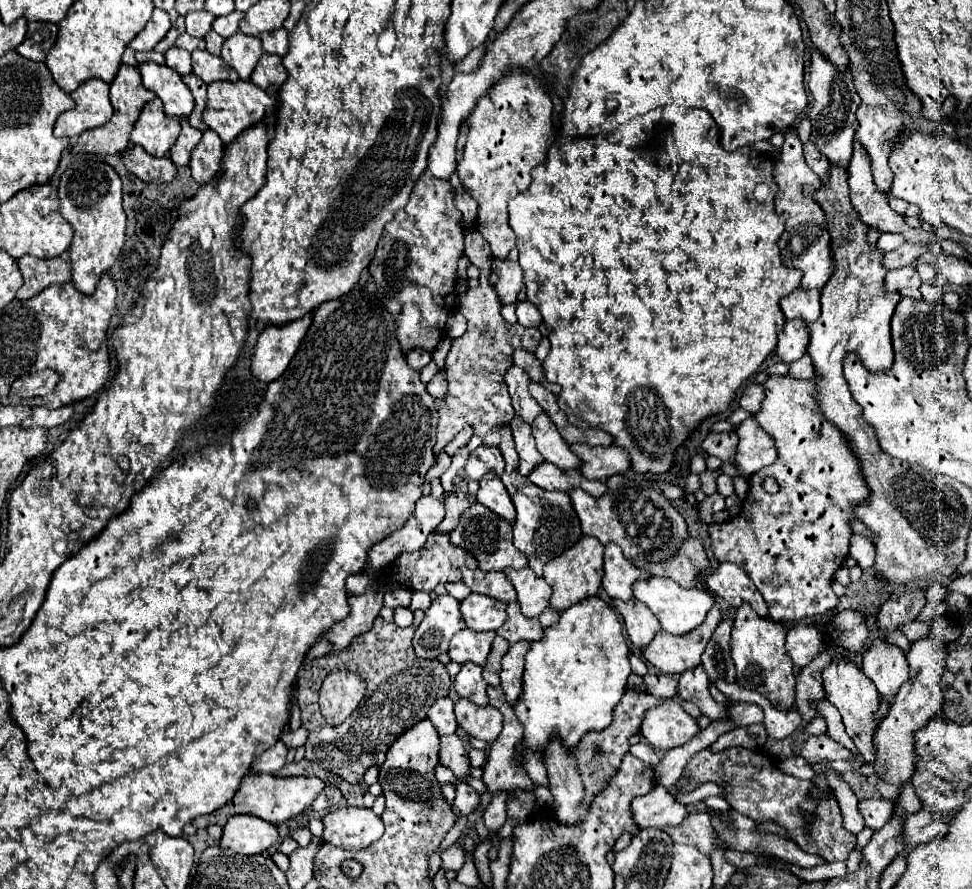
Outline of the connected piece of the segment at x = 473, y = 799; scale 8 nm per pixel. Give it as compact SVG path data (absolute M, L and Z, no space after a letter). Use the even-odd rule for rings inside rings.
M458 781L456 783L456 799L454 799L456 811L460 811L464 815L470 815L478 809L478 805L480 805L480 795L468 783Z

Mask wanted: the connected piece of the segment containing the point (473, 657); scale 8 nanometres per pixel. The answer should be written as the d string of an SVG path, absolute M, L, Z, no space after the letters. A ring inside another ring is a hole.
M464 629L464 631L456 633L456 637L452 637L448 655L450 655L452 661L456 661L460 665L466 663L466 661L472 661L472 663L484 667L494 637L496 637L494 631L476 633L476 631Z

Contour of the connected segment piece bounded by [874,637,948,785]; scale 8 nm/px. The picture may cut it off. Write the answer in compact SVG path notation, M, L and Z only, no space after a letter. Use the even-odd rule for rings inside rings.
M932 637L914 641L910 653L906 655L910 663L910 681L900 687L896 695L896 705L884 717L884 725L880 725L880 733L876 733L876 753L878 759L874 763L876 771L882 773L892 785L904 785L914 775L914 733L922 729L930 717L942 707L942 689L940 689L940 673L942 665L948 657L948 651L942 643Z

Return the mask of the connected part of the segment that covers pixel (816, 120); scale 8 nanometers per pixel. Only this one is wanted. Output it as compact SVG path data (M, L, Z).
M818 51L812 53L812 63L810 63L810 81L808 81L808 91L812 95L812 107L808 111L808 117L812 121L812 141L816 149L826 155L826 159L840 167L846 169L850 159L852 159L852 137L856 133L856 109L860 105L860 97L852 85L852 75L846 69L836 69L832 63L828 63Z

